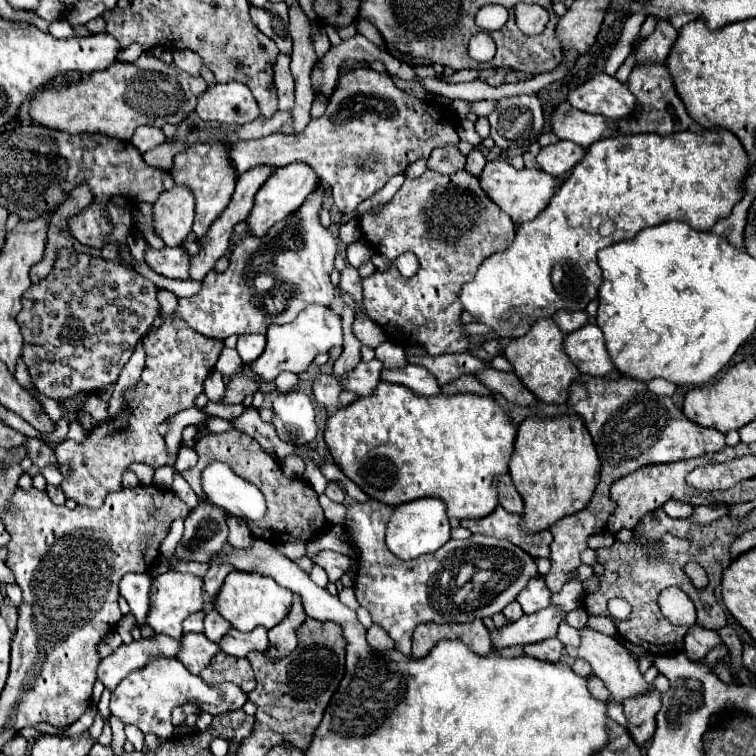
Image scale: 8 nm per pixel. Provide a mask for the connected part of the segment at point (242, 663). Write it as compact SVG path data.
M218 651L214 655L214 659L210 661L210 665L206 669L202 669L200 677L208 685L218 685L224 681L234 683L244 693L250 693L256 687L256 679L254 679L250 661L242 659L242 657L232 657L232 655L222 653L222 651Z

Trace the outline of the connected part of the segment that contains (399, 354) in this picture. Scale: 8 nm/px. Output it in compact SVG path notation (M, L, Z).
M384 341L376 349L376 359L380 359L384 363L384 367L388 367L388 369L398 369L398 367L404 367L408 363L404 349L400 345L390 343L390 341Z

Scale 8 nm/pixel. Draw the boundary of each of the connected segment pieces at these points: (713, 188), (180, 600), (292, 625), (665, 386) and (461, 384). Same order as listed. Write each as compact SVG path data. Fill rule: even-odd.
M708 129L702 133L678 131L672 135L640 133L600 139L592 147L588 147L586 157L572 169L570 177L566 177L564 187L556 191L552 203L534 221L518 227L514 243L506 251L492 255L480 265L476 277L464 285L460 301L464 309L472 313L480 323L492 327L500 337L510 339L522 337L538 319L552 317L552 313L558 309L582 311L598 295L598 287L602 283L602 269L596 261L596 253L602 247L634 239L638 231L666 221L688 221L692 229L710 231L712 225L718 219L726 217L726 213L730 213L730 209L742 199L742 177L746 177L748 171L750 163L746 151L742 149L736 135L724 129ZM606 219L616 221L616 231L608 237L602 237L598 235L598 227ZM562 259L578 265L580 271L578 287L564 287L564 299L556 293L550 281L552 267Z
M168 571L154 577L154 585L150 589L150 613L146 615L146 625L150 625L158 635L168 635L174 639L182 639L182 621L196 611L202 611L202 579L192 573Z
M294 593L294 601L292 601L292 611L288 613L288 617L284 617L276 627L272 627L268 631L268 641L270 641L270 649L266 649L266 655L272 661L278 661L282 657L286 657L288 653L292 653L298 645L298 637L296 637L296 629L302 625L302 621L306 619L306 611L300 605L300 599Z
M656 378L647 382L647 387L657 395L665 395L669 397L671 397L676 390L676 385L662 378Z
M462 377L458 383L454 385L444 385L442 393L454 395L454 393L476 393L476 395L486 395L486 397L494 397L492 391L488 391L476 377Z

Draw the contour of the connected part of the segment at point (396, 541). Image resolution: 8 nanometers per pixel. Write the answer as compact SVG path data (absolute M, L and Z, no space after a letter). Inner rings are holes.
M414 499L406 505L394 507L394 513L386 525L386 545L398 559L408 561L424 553L438 551L450 539L450 525L446 515L446 503L440 499Z

